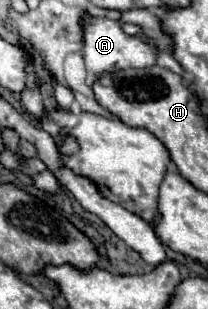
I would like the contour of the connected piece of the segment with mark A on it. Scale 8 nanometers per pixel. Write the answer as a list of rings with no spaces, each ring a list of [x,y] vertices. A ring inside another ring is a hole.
[[[86,16],[84,28],[84,60],[88,68],[88,86],[96,80],[100,72],[112,72],[122,68],[146,68],[156,62],[156,46],[140,40],[138,36],[128,36],[122,30],[120,20],[112,20],[108,16]]]

